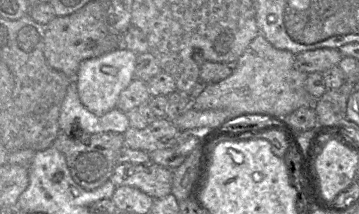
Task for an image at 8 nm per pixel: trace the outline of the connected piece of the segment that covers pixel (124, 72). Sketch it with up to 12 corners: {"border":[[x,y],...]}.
{"border":[[135,52],[83,60],[74,77],[83,105],[116,108],[135,78]]}

